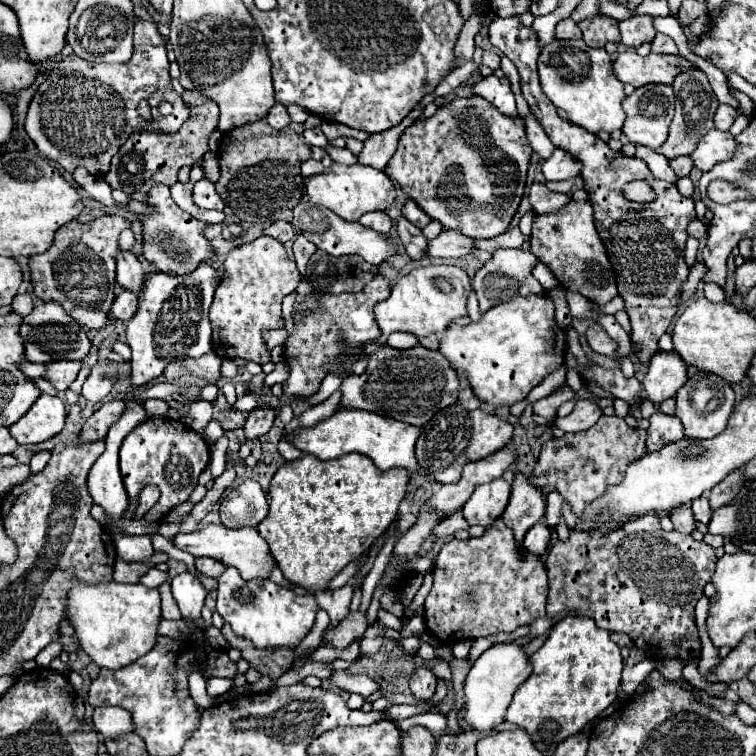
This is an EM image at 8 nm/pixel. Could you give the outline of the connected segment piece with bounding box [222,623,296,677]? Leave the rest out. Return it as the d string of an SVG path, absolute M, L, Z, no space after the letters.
M224 623L224 627L222 627L222 635L230 643L230 647L234 647L242 653L242 659L246 659L250 663L250 667L254 667L256 671L260 671L262 675L268 675L268 677L280 677L284 671L288 671L292 667L292 663L296 659L294 651L258 651L256 647L250 647L250 643L246 643L246 639L238 639L232 633L228 623Z

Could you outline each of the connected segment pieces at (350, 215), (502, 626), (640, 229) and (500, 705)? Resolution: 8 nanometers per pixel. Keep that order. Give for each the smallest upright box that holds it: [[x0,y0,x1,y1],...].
[[306,163,396,221],[424,519,548,643],[490,15,696,363],[460,645,532,733]]

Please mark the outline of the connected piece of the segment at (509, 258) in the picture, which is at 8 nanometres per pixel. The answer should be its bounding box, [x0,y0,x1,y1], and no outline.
[472,249,544,313]

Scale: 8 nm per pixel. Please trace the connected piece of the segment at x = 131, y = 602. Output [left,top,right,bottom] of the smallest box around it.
[66,577,160,669]

